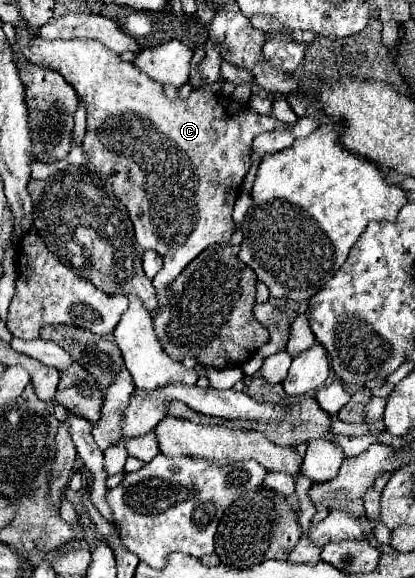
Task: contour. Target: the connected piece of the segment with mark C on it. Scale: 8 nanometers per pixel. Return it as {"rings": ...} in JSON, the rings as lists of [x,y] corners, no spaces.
{"rings":[[[33,39],[33,45],[31,49],[29,47],[23,47],[23,53],[29,57],[29,61],[37,63],[37,65],[49,65],[51,69],[59,71],[77,91],[79,99],[83,101],[85,109],[87,109],[87,133],[85,133],[85,139],[83,139],[83,149],[87,153],[87,167],[95,173],[99,173],[101,177],[105,177],[111,185],[113,185],[113,191],[117,195],[117,199],[127,207],[129,211],[129,217],[133,221],[133,227],[135,227],[135,239],[137,243],[143,247],[143,249],[153,249],[157,251],[161,257],[163,257],[163,269],[155,275],[153,279],[153,285],[157,289],[157,297],[159,297],[159,307],[153,311],[153,315],[163,307],[167,305],[167,297],[169,297],[169,283],[207,247],[215,245],[215,243],[227,243],[233,235],[233,231],[237,229],[237,225],[233,223],[231,219],[231,213],[233,213],[233,205],[237,201],[237,189],[241,187],[241,181],[245,177],[245,173],[249,171],[251,163],[249,163],[249,149],[251,149],[251,141],[263,133],[263,131],[273,131],[273,129],[279,129],[279,125],[285,129],[283,123],[279,123],[275,117],[267,117],[267,115],[259,115],[249,103],[241,105],[237,101],[233,101],[231,97],[225,97],[221,93],[211,93],[211,91],[201,91],[201,89],[193,89],[191,97],[189,99],[177,99],[175,103],[169,103],[169,99],[163,95],[163,85],[149,79],[145,73],[141,73],[133,63],[125,63],[119,59],[119,55],[111,53],[109,49],[105,49],[105,45],[101,45],[99,41],[93,41],[93,39],[69,39],[69,41],[41,41],[41,39]]]}

